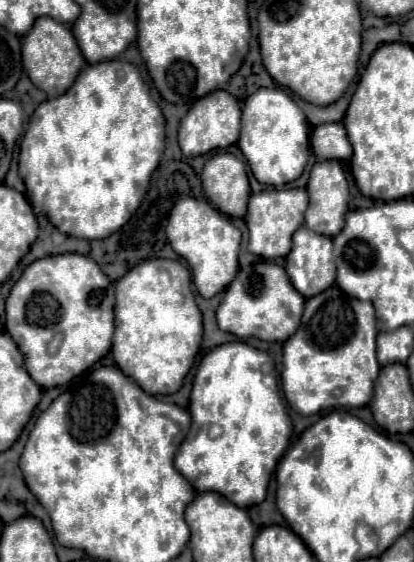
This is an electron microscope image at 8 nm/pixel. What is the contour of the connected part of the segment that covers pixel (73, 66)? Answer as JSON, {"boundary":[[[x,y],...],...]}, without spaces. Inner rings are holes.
{"boundary":[[[39,17],[33,29],[23,37],[23,69],[27,71],[29,79],[43,89],[49,97],[63,95],[75,81],[79,69],[85,65],[79,45],[71,33],[71,29],[51,17]]]}

